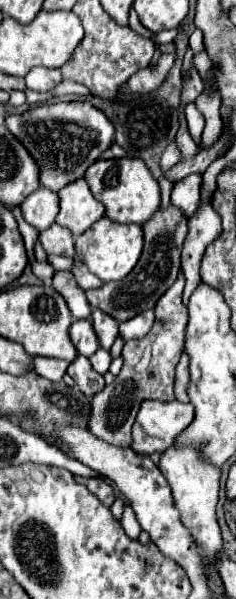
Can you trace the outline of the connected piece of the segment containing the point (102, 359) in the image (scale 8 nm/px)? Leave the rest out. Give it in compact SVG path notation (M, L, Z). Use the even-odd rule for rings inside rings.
M97 349L97 351L89 357L89 361L91 361L91 365L93 365L93 369L95 369L97 373L105 375L113 359L111 359L111 353L109 353L109 351L105 351L105 349Z

